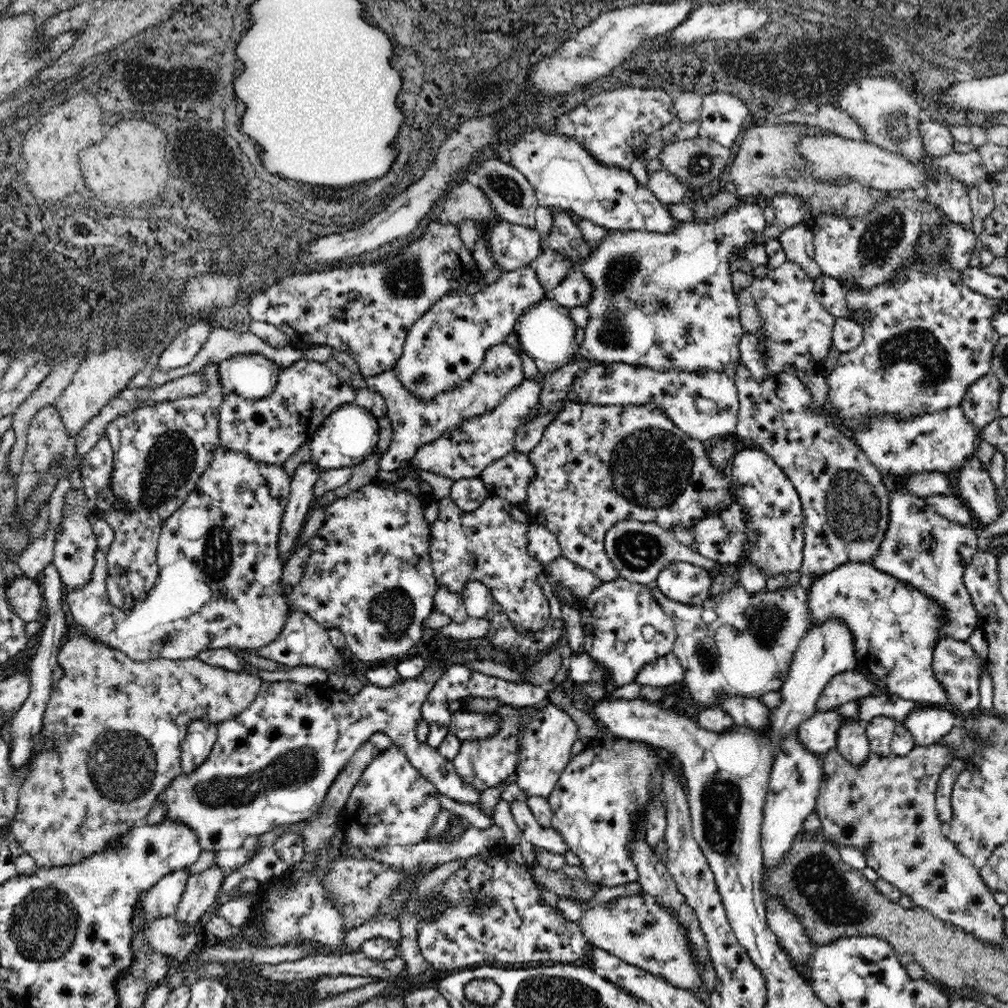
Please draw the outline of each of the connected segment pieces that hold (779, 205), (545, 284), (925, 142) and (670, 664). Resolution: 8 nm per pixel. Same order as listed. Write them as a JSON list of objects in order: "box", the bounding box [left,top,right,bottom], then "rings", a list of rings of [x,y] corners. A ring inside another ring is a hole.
[{"box":[762,194,810,246],"rings":[[[780,194],[776,200],[772,200],[772,206],[776,208],[776,218],[774,218],[774,222],[770,222],[768,228],[764,230],[764,236],[762,236],[764,246],[766,246],[772,238],[780,238],[784,230],[794,228],[794,226],[798,226],[798,224],[802,224],[802,222],[810,222],[810,212],[808,212],[808,208],[806,208],[802,202],[790,198],[790,194]]]},{"box":[534,250,572,294],"rings":[[[546,250],[534,262],[534,270],[536,270],[538,282],[542,284],[542,290],[546,294],[550,294],[552,290],[556,290],[560,286],[560,282],[564,282],[568,278],[568,270],[570,268],[572,268],[570,260],[562,258],[554,250]]]},{"box":[916,120,956,158],"rings":[[[926,120],[924,124],[918,124],[916,130],[920,136],[922,150],[924,154],[928,154],[928,158],[944,158],[948,154],[954,154],[956,140],[952,138],[950,128],[944,128],[944,124]]]},{"box":[636,654,684,688],"rings":[[[668,654],[654,664],[646,664],[640,670],[640,676],[636,678],[636,684],[640,686],[654,686],[654,688],[670,688],[676,684],[682,684],[684,680],[684,668],[680,660],[674,654]]]}]

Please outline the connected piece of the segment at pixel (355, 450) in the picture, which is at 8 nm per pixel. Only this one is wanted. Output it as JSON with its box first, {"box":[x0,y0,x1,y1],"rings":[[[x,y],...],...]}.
{"box":[310,404,378,470],"rings":[[[342,404],[336,412],[332,412],[322,426],[316,430],[310,450],[312,462],[322,470],[338,470],[338,468],[354,468],[362,464],[368,456],[376,452],[378,446],[378,418],[372,412],[366,412],[362,406],[356,404]]]}

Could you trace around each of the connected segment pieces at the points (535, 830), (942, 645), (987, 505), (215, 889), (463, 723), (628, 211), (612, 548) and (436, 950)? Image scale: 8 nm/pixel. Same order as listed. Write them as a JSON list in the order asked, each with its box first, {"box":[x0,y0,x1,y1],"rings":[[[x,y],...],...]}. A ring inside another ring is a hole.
[{"box":[512,802,572,858],"rings":[[[514,802],[512,814],[516,818],[516,824],[524,832],[524,840],[530,842],[534,848],[544,848],[544,850],[550,850],[550,852],[560,854],[564,858],[568,852],[572,852],[568,848],[568,844],[564,842],[564,838],[560,836],[560,832],[556,832],[552,826],[544,828],[542,824],[538,824],[538,820],[536,820],[536,816],[528,804],[516,804]]]},{"box":[932,638,990,714],"rings":[[[944,638],[938,642],[932,668],[936,672],[936,680],[944,686],[944,692],[948,692],[948,706],[952,712],[958,714],[976,714],[980,712],[980,682],[986,672],[990,672],[990,658],[976,654],[976,650],[970,646],[970,642],[958,642],[952,638]]]},{"box":[956,456,1002,526],"rings":[[[974,456],[962,468],[958,468],[958,472],[960,472],[956,482],[958,498],[968,504],[968,508],[976,516],[976,524],[992,526],[1000,518],[1002,510],[998,504],[996,486],[990,480],[988,470]]]},{"box":[176,866,224,930],"rings":[[[212,866],[198,876],[190,876],[186,892],[176,908],[176,920],[192,930],[194,924],[200,922],[204,912],[208,912],[216,902],[216,894],[220,892],[224,880],[224,870],[218,866]]]},{"box":[450,700,498,742],"rings":[[[466,700],[464,708],[460,712],[452,714],[452,724],[450,724],[450,732],[460,738],[462,742],[466,740],[480,740],[486,736],[492,736],[498,730],[494,712],[476,712],[476,710],[466,710]]]},{"box":[510,130,680,232],"rings":[[[542,130],[530,132],[526,136],[522,136],[518,140],[518,144],[514,144],[510,148],[510,164],[532,184],[532,188],[536,190],[536,198],[538,204],[544,208],[562,208],[564,212],[572,212],[574,216],[582,216],[584,220],[592,220],[592,224],[598,224],[600,228],[612,230],[612,232],[674,232],[676,224],[680,222],[678,218],[674,218],[674,214],[670,214],[670,210],[666,206],[662,206],[662,202],[658,202],[658,198],[654,198],[654,192],[650,192],[650,188],[646,186],[638,186],[638,182],[634,180],[634,176],[630,176],[630,170],[622,170],[618,166],[606,166],[602,162],[598,162],[598,158],[594,158],[594,154],[590,154],[590,150],[586,150],[586,146],[582,146],[582,142],[574,142],[574,138],[570,138],[568,134],[542,134]]]},{"box":[604,520,718,586],"rings":[[[618,520],[614,522],[604,538],[604,550],[610,556],[614,568],[618,570],[620,578],[630,582],[652,586],[658,582],[658,574],[672,562],[692,562],[694,566],[702,566],[706,570],[718,568],[714,560],[702,556],[694,550],[694,546],[686,546],[674,538],[674,534],[662,528],[656,522],[640,522],[640,520]]]},{"box":[418,846,590,970],"rings":[[[500,846],[476,854],[466,860],[462,870],[444,882],[444,890],[440,892],[444,912],[436,914],[430,922],[424,920],[418,932],[418,946],[426,962],[436,970],[462,970],[482,964],[574,964],[586,956],[590,942],[586,940],[580,924],[566,920],[556,912],[556,908],[546,904],[542,888],[538,888],[530,872],[534,864],[518,866],[516,862],[502,862],[500,856]],[[486,900],[490,900],[490,906],[486,906]]]}]

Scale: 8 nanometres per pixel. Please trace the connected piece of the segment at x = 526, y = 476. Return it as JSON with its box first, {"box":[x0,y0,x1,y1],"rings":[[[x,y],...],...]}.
{"box":[480,450,536,504],"rings":[[[514,450],[508,456],[492,462],[480,474],[480,480],[486,484],[488,496],[500,496],[512,504],[520,504],[526,500],[526,492],[534,476],[536,468],[530,456]]]}

